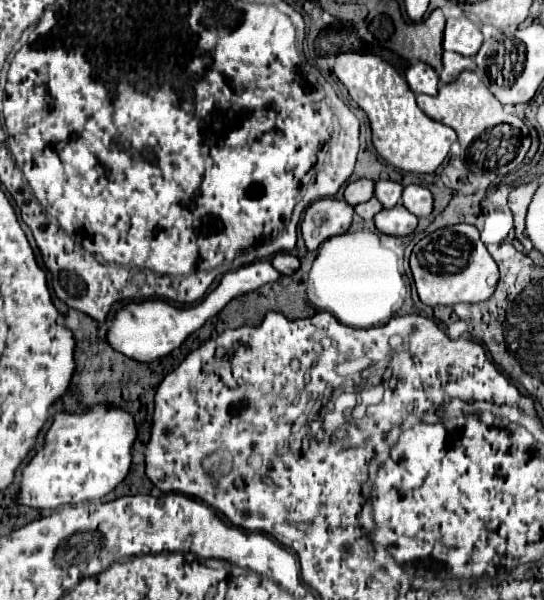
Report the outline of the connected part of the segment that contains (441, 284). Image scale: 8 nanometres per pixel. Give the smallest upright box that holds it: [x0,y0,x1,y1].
[411,225,499,305]

